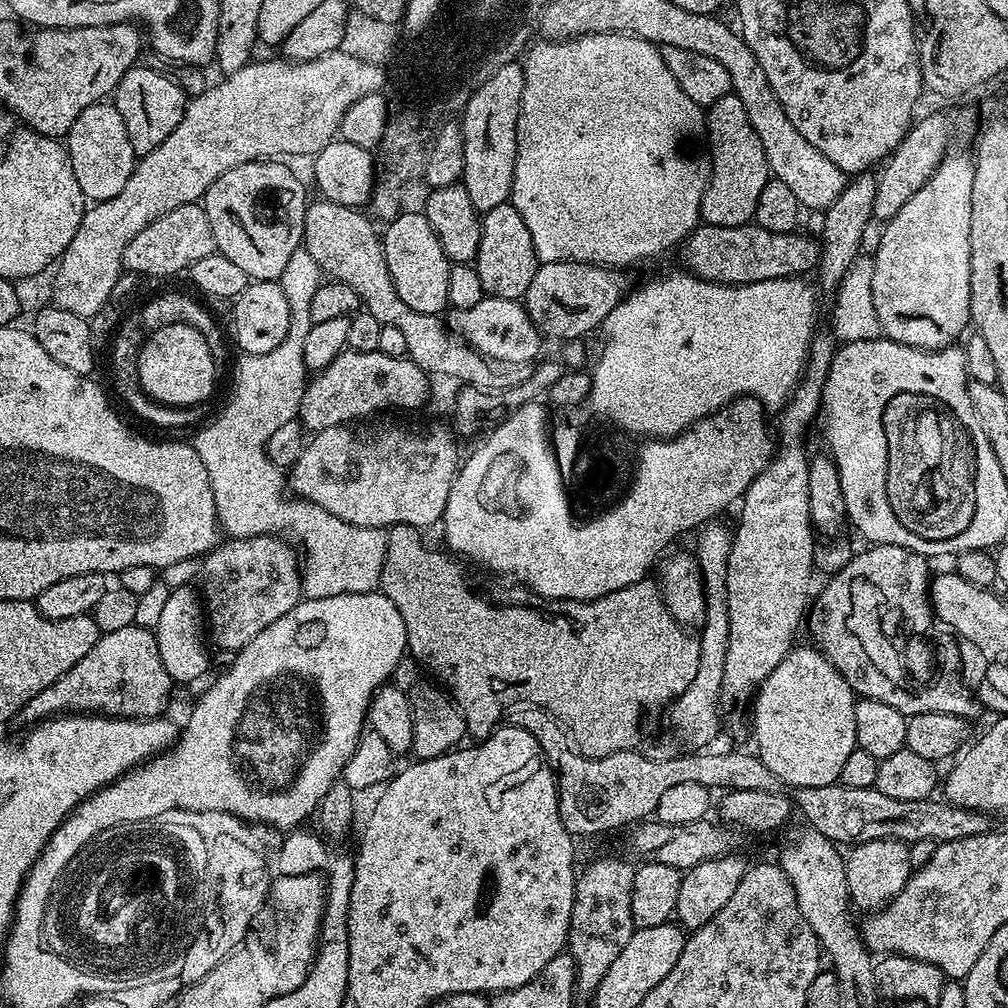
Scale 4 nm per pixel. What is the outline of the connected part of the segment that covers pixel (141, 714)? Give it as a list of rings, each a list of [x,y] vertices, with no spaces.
[[[134,623],[122,626],[122,630],[103,633],[98,642],[90,646],[90,654],[86,654],[86,658],[74,662],[58,682],[46,686],[42,694],[34,694],[34,698],[26,702],[22,720],[31,726],[64,713],[134,720],[160,718],[165,715],[164,707],[172,696],[172,687],[174,681],[164,665],[157,633]]]

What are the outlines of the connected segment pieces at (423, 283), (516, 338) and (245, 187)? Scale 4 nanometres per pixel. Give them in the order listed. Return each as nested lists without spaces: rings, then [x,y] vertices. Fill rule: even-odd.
[[[401,211],[387,221],[388,229],[383,229],[384,257],[386,266],[390,266],[390,278],[398,298],[422,314],[440,316],[449,307],[448,291],[450,290],[450,270],[452,264],[438,242],[438,234],[424,217],[423,211]],[[444,308],[444,309],[443,309]]]
[[[484,296],[482,302],[470,306],[466,310],[452,308],[447,313],[446,323],[471,348],[477,348],[489,360],[499,362],[501,365],[503,365],[502,363],[529,363],[528,365],[531,365],[541,355],[539,352],[542,333],[538,325],[530,319],[527,308],[520,300]]]
[[[276,158],[251,160],[234,170],[226,170],[210,185],[202,197],[210,230],[214,230],[216,251],[246,270],[249,281],[279,281],[290,254],[301,247],[304,219],[310,195],[304,184]]]

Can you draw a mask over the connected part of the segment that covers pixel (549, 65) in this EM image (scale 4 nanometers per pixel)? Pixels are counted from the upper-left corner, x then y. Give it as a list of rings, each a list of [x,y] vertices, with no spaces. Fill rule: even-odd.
[[[603,32],[602,34],[590,34],[589,36],[573,36],[561,39],[559,42],[544,42],[536,49],[533,47],[527,53],[523,61],[524,69],[524,89],[522,90],[522,106],[518,114],[518,150],[516,151],[516,165],[514,166],[514,182],[512,183],[512,195],[510,203],[522,214],[526,222],[526,230],[530,230],[530,238],[534,238],[534,250],[537,261],[540,262],[562,262],[563,260],[581,260],[587,264],[602,264],[605,266],[628,266],[624,264],[636,264],[639,260],[648,260],[651,256],[660,256],[663,252],[668,252],[672,247],[683,245],[689,234],[701,223],[700,203],[704,197],[704,191],[708,185],[708,174],[710,171],[710,156],[706,151],[706,112],[701,105],[695,104],[682,86],[678,86],[678,78],[670,74],[670,66],[662,58],[660,48],[651,44],[648,40],[643,40],[637,36],[628,36],[625,32]]]

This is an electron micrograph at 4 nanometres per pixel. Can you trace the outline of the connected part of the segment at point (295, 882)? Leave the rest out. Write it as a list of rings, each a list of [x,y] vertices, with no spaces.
[[[319,871],[297,876],[277,875],[270,884],[270,908],[276,915],[276,944],[280,965],[280,977],[271,980],[272,997],[285,996],[293,992],[313,971],[317,947],[321,943],[320,932],[324,918],[325,877]]]

